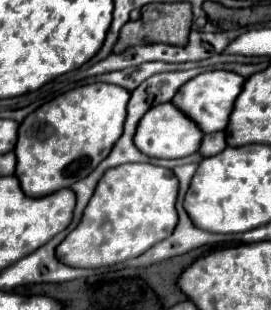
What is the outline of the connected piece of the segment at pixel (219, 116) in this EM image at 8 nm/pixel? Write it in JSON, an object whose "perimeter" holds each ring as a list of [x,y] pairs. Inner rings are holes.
{"perimeter":[[[205,71],[193,79],[189,79],[179,91],[177,95],[171,99],[173,105],[177,105],[179,111],[183,111],[189,119],[195,119],[197,127],[203,133],[215,133],[215,131],[223,131],[229,123],[229,115],[233,111],[233,103],[237,99],[237,95],[243,89],[245,79],[233,71]]]}

